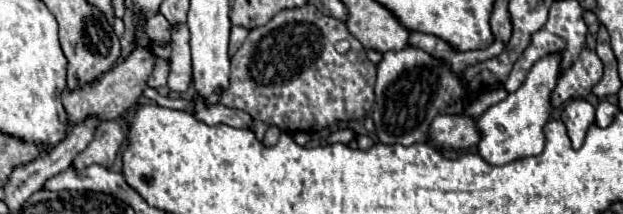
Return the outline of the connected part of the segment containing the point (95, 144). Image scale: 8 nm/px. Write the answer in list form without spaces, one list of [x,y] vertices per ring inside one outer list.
[[[104,121],[100,123],[100,129],[96,129],[96,137],[88,143],[88,147],[72,161],[72,167],[84,169],[84,161],[102,163],[104,167],[110,167],[120,151],[120,145],[124,143],[124,129],[120,121]]]

